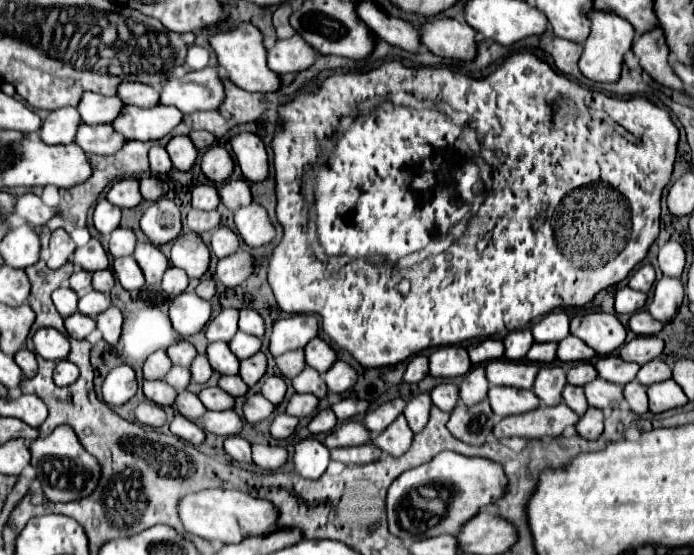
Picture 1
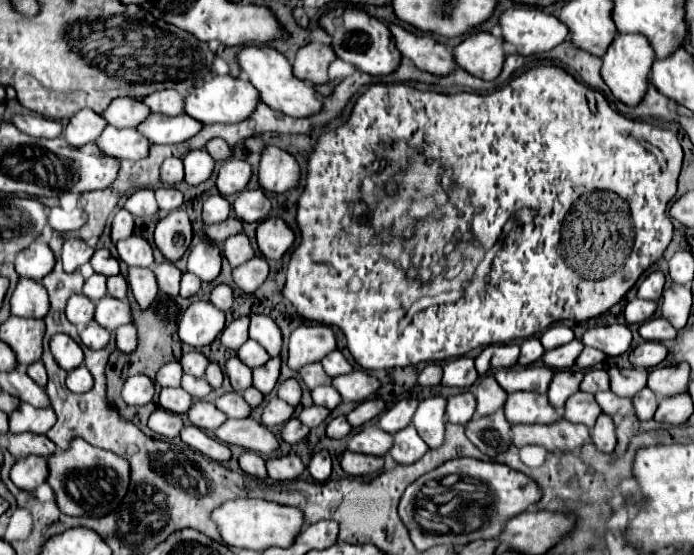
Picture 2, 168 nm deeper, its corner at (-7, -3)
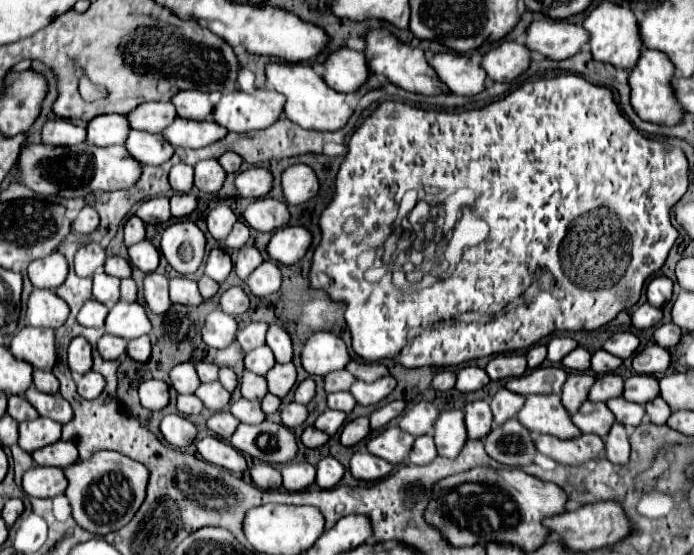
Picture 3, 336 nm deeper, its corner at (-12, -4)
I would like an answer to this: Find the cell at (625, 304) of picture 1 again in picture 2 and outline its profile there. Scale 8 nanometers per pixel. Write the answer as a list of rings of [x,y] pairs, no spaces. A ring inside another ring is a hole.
[[[635,297],[625,307],[625,319],[627,319],[627,323],[643,323],[643,321],[653,317],[655,309],[657,309],[655,301],[647,301],[647,299]]]

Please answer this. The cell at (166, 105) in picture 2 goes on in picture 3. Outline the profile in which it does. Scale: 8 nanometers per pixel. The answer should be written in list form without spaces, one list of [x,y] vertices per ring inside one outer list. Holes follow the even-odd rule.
[[[184,90],[178,92],[172,102],[176,104],[178,116],[180,118],[188,118],[188,120],[206,120],[210,118],[214,104],[210,102],[206,92],[200,90]]]

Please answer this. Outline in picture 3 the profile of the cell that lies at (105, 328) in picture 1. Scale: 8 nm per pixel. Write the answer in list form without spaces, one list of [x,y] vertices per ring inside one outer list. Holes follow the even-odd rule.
[[[140,336],[132,342],[128,342],[128,356],[134,358],[136,362],[146,362],[150,358],[150,338]]]

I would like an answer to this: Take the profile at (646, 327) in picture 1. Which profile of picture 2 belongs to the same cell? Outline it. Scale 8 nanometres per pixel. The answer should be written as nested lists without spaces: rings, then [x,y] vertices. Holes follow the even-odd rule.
[[[653,317],[639,325],[639,335],[645,341],[667,341],[667,339],[675,339],[677,329],[671,323],[667,323],[667,319]]]

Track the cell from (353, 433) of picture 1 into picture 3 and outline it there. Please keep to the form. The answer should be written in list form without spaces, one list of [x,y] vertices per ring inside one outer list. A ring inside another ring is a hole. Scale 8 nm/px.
[[[388,426],[386,430],[382,430],[374,438],[370,438],[366,448],[374,456],[384,458],[390,464],[400,464],[410,454],[412,444],[414,444],[414,436],[412,434],[404,432],[398,426]]]

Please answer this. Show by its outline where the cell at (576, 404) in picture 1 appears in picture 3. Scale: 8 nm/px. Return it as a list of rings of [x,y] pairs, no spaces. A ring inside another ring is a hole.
[[[590,400],[580,408],[578,414],[572,416],[572,420],[582,432],[590,432],[600,438],[608,436],[612,424],[616,422],[606,404],[592,404]]]

